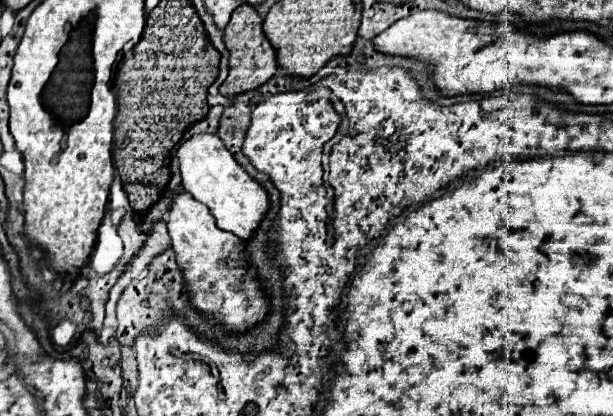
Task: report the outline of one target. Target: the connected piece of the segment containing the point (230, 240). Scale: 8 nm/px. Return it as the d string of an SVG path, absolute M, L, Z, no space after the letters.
M186 190L172 194L168 212L168 234L176 252L176 262L184 270L184 282L188 286L192 304L214 316L230 332L244 332L264 320L268 300L254 280L256 272L246 270L246 254L242 256L242 240L230 232L222 232L210 210L194 200Z

